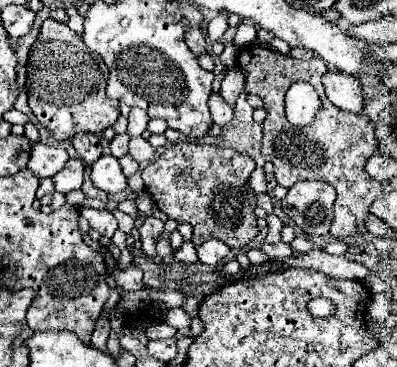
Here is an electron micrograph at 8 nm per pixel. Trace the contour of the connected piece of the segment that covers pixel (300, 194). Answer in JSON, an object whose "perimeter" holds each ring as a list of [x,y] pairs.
{"perimeter":[[[302,180],[294,184],[282,200],[282,210],[310,236],[328,234],[334,220],[332,206],[336,192],[330,184],[320,180]]]}

